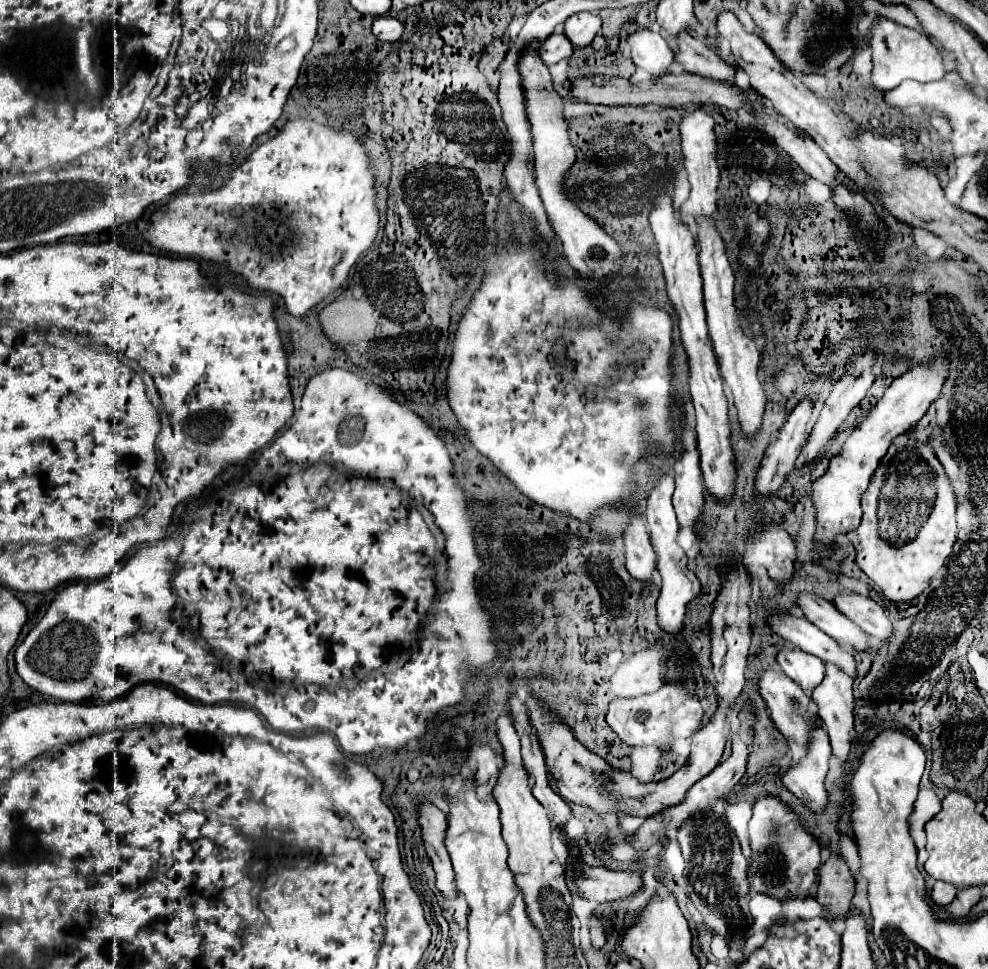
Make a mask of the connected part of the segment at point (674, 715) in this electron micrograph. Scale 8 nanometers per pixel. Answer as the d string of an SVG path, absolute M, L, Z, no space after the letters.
M682 681L664 683L656 693L612 701L606 721L624 743L634 747L656 745L660 751L666 751L672 747L674 739L690 737L700 729L702 705Z

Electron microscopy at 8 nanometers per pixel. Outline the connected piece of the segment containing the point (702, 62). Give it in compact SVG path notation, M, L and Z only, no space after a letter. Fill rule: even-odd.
M688 33L678 37L680 51L676 53L676 61L684 65L688 73L708 77L712 81L736 85L736 69L734 65L722 61L714 49L710 49L704 41L694 39Z

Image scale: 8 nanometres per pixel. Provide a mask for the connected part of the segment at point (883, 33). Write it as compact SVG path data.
M874 15L868 45L872 49L872 77L870 83L878 91L888 91L898 87L906 79L914 79L920 83L926 81L938 81L946 75L946 69L942 65L942 57L936 49L936 45L924 37L922 33L902 27L894 23L892 19L886 19L882 15Z

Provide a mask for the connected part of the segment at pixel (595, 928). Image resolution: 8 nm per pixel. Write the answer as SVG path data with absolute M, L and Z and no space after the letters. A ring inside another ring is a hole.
M590 913L588 917L588 929L590 929L590 939L592 939L592 947L594 949L602 949L604 943L606 943L606 935L604 935L604 927L602 927L602 921Z

